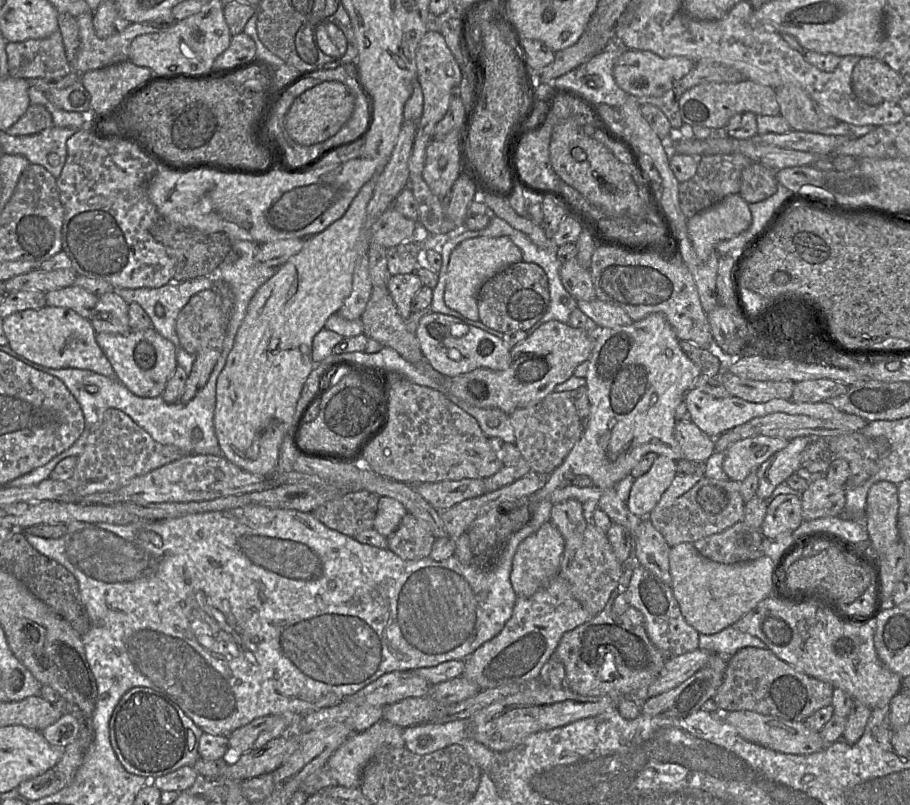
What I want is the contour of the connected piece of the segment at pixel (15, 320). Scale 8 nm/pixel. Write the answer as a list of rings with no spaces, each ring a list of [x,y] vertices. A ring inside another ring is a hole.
[[[45,306],[16,312],[3,319],[3,329],[9,346],[36,364],[53,369],[78,368],[116,377],[111,363],[97,344],[97,333],[90,321],[73,310]]]

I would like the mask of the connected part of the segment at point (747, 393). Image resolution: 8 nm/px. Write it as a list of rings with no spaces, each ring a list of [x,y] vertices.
[[[725,370],[719,377],[731,396],[748,402],[764,403],[773,399],[791,399],[793,393],[792,381],[756,381],[738,377]]]

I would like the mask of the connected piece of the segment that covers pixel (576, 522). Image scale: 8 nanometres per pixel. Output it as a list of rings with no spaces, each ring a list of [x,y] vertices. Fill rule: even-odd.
[[[575,499],[557,503],[551,511],[551,521],[565,539],[582,533],[587,525],[582,504]]]

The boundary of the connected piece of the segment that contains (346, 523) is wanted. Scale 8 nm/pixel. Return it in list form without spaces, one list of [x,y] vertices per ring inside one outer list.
[[[365,490],[346,492],[311,513],[329,529],[355,538],[359,533],[374,528],[379,498]]]

